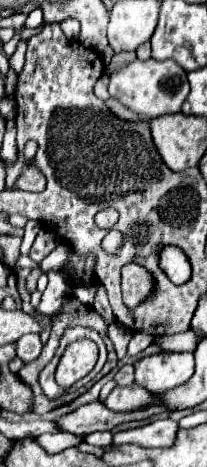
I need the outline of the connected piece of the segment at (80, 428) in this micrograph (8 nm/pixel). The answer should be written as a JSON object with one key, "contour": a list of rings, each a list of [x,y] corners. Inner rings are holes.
{"contour":[[[90,402],[86,406],[80,406],[76,412],[62,416],[56,420],[56,424],[70,434],[86,436],[96,430],[112,430],[120,422],[130,422],[130,420],[146,420],[154,414],[168,412],[164,404],[152,404],[152,408],[144,408],[144,412],[112,412],[104,408],[102,402]]]}

